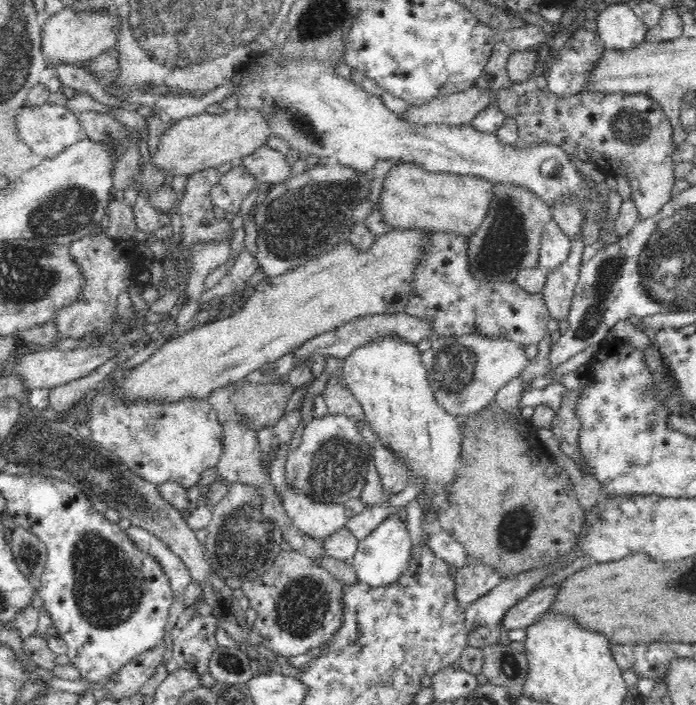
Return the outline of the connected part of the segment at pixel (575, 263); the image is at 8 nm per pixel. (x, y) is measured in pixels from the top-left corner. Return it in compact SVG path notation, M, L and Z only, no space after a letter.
M576 237L572 241L570 254L558 268L548 270L546 282L543 288L543 296L546 300L551 318L563 321L569 316L575 286L579 281L582 264L582 250L585 244L583 237Z

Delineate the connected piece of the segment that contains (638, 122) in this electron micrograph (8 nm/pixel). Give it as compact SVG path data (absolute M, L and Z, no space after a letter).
M538 89L519 96L519 110L515 117L519 137L527 143L552 142L568 151L580 161L590 161L603 172L605 176L627 176L631 186L631 200L635 202L639 212L638 220L643 221L654 216L660 209L670 202L680 187L674 178L675 163L673 155L674 130L668 121L662 107L649 98L645 93L602 93L590 91L576 94L572 98L561 98L549 91L541 94Z

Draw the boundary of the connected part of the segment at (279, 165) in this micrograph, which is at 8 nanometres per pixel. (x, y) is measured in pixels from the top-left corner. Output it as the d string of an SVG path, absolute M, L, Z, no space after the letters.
M268 147L258 150L238 164L244 165L259 183L275 185L291 177L290 166L285 156Z

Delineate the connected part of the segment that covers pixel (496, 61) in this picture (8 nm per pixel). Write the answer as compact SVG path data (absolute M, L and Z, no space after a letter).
M504 41L496 42L496 50L494 50L494 54L490 56L490 60L488 60L488 64L486 64L482 76L476 80L476 86L478 86L478 88L496 91L504 86L509 86L510 79L507 66L512 53Z

